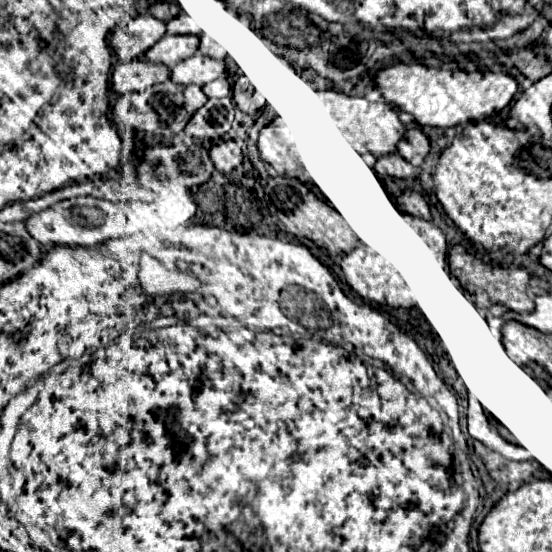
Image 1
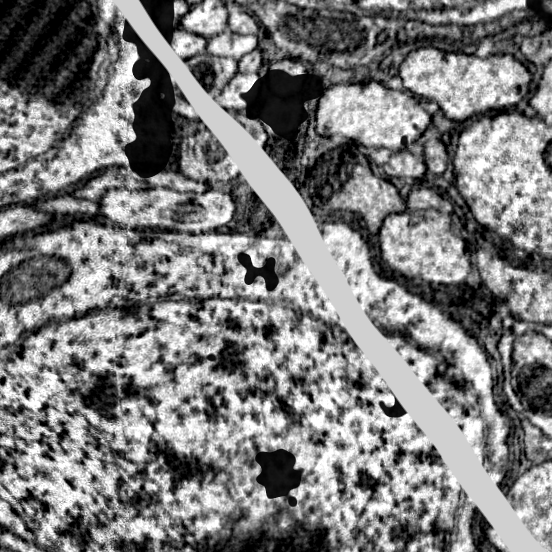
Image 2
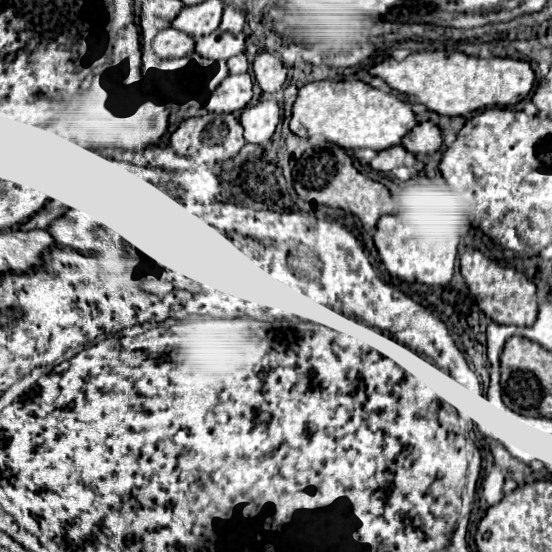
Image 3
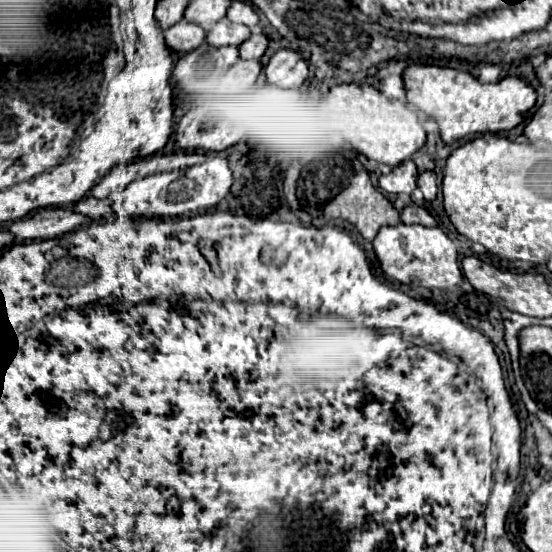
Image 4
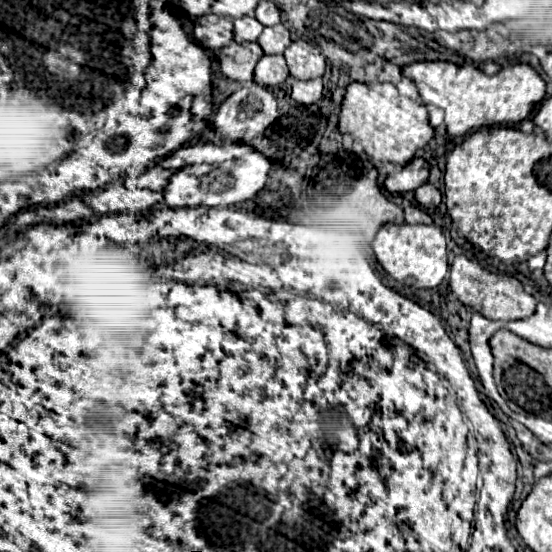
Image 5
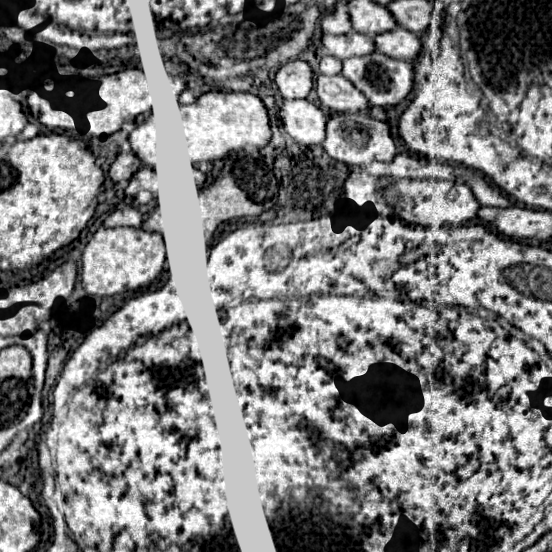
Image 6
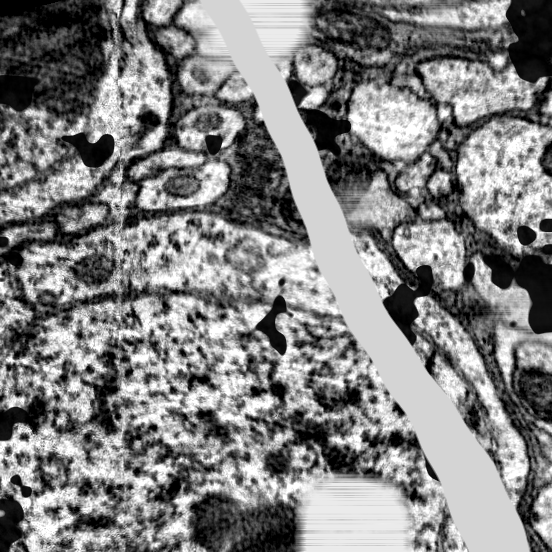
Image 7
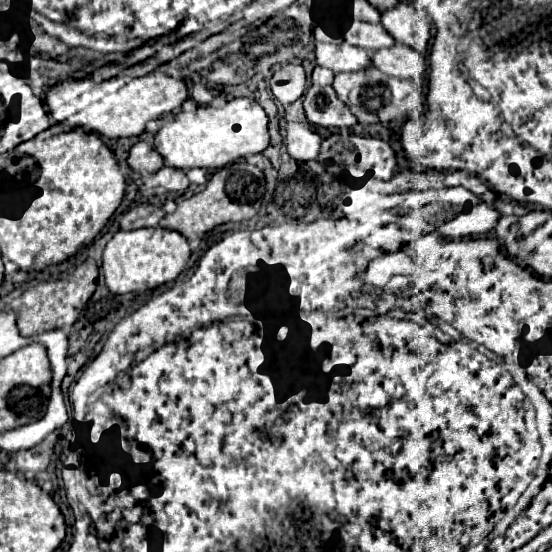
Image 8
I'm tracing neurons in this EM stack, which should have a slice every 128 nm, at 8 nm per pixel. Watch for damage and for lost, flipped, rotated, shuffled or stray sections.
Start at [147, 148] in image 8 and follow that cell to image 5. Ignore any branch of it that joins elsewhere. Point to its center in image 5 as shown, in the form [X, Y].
[429, 197]

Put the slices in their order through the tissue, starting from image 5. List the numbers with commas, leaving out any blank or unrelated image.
5, 7, 4, 2, 6, 3, 8, 1

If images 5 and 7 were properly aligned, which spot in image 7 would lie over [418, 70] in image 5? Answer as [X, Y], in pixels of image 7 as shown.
[437, 66]

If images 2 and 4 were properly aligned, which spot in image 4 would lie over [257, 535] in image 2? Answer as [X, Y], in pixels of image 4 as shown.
[281, 515]

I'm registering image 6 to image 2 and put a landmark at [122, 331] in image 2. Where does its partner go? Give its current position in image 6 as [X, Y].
[424, 321]

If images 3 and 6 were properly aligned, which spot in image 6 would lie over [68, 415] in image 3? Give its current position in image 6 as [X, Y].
[489, 400]

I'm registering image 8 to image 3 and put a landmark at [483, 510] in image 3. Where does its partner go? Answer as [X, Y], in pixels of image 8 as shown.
[52, 499]

